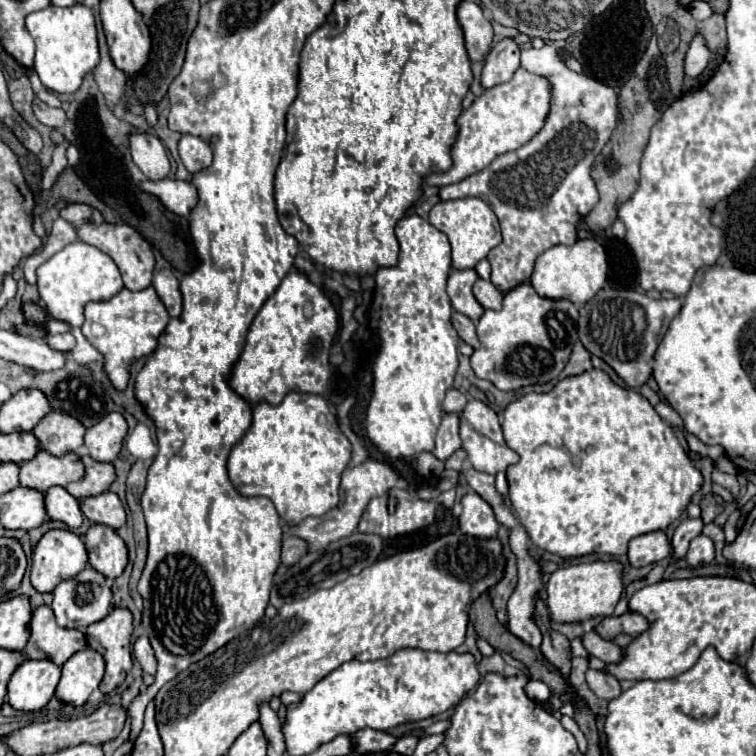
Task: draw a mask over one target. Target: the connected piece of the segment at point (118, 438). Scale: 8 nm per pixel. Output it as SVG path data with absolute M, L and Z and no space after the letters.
M121 413L105 415L95 427L89 427L85 433L85 447L89 455L97 461L113 461L123 445L127 435L127 421Z

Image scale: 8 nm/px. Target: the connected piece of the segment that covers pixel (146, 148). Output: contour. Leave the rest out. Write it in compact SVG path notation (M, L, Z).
M133 131L133 133L129 133L129 149L131 149L131 157L133 157L135 165L147 177L151 177L151 181L159 181L159 179L167 177L171 165L169 165L167 149L159 141L159 137L155 137L151 133Z

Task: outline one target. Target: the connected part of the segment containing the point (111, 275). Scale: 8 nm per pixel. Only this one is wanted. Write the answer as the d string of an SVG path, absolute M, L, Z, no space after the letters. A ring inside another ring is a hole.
M75 241L37 269L37 287L41 303L47 307L51 317L69 323L71 327L81 327L83 307L89 301L103 301L119 293L119 289L123 289L123 279L119 267L115 267L115 261L107 253L89 243Z

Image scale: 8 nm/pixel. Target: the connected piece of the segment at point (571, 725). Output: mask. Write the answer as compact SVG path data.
M561 717L561 725L563 725L569 733L573 733L573 737L575 737L577 743L579 743L579 751L585 753L585 751L587 751L587 739L585 739L585 735L581 733L579 725L575 723L575 719L573 719L573 717Z

